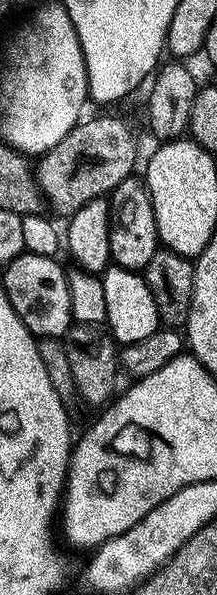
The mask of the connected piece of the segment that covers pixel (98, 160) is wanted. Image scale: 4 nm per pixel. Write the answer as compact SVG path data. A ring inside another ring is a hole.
M89 117L80 120L78 125L72 127L69 135L65 135L65 139L57 143L57 147L42 154L38 158L39 166L37 163L33 169L42 200L48 206L51 204L63 216L63 219L70 218L72 213L81 211L81 207L85 207L85 203L93 199L106 198L126 177L136 172L135 156L138 155L139 149L135 146L135 133L131 130L130 123L122 121L119 117Z

